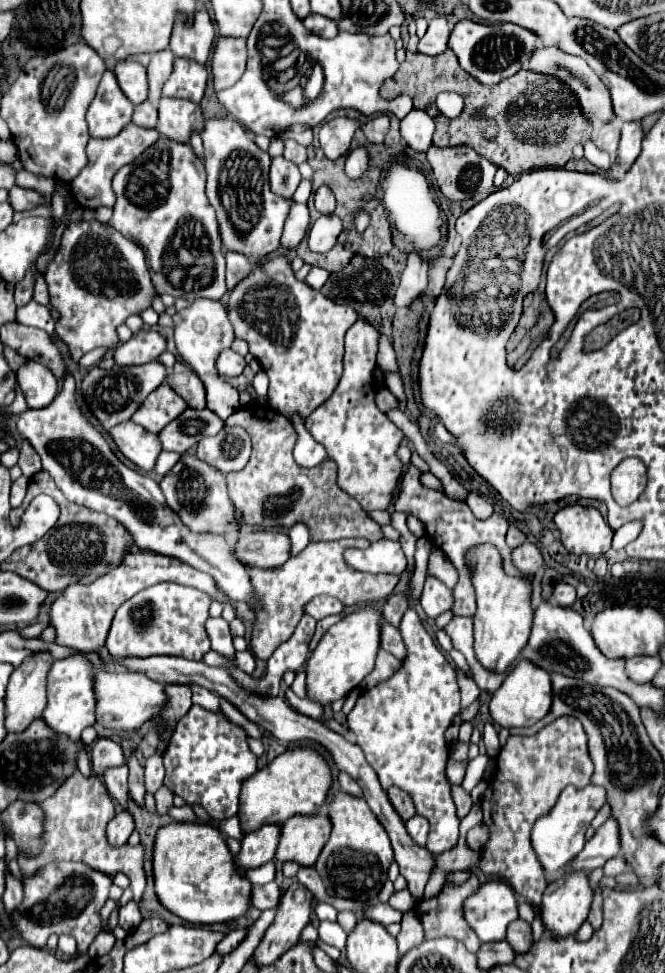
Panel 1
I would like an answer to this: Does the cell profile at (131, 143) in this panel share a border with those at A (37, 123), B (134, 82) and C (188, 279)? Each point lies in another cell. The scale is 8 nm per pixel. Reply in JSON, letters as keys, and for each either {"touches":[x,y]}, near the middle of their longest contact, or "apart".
{"A":{"touches":[86,162]},"B":"apart","C":{"touches":[125,165]}}

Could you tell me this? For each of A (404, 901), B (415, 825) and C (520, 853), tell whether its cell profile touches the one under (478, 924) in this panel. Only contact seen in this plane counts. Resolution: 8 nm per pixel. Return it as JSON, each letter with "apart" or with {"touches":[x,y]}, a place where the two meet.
{"A":"apart","B":"apart","C":{"touches":[510,885]}}

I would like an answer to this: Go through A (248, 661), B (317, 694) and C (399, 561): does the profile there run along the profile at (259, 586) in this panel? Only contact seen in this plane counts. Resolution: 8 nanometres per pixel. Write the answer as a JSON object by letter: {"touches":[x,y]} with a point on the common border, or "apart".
{"A":{"touches":[252,653]},"B":{"touches":[369,605]},"C":{"touches":[362,570]}}

